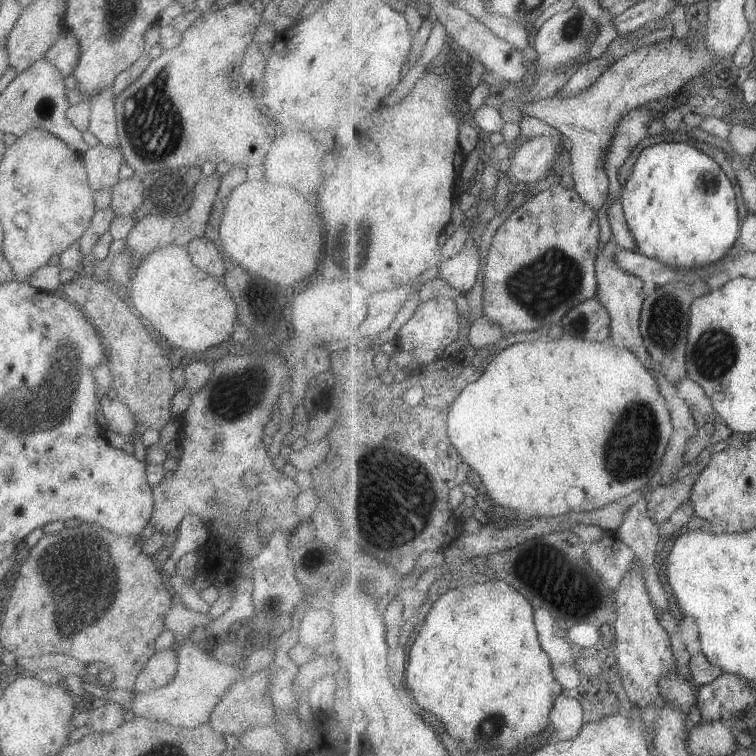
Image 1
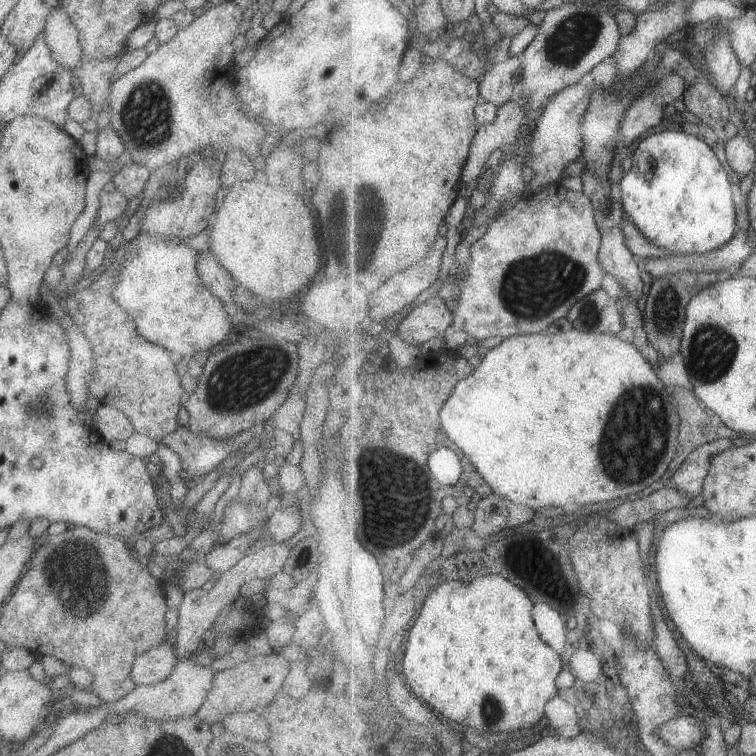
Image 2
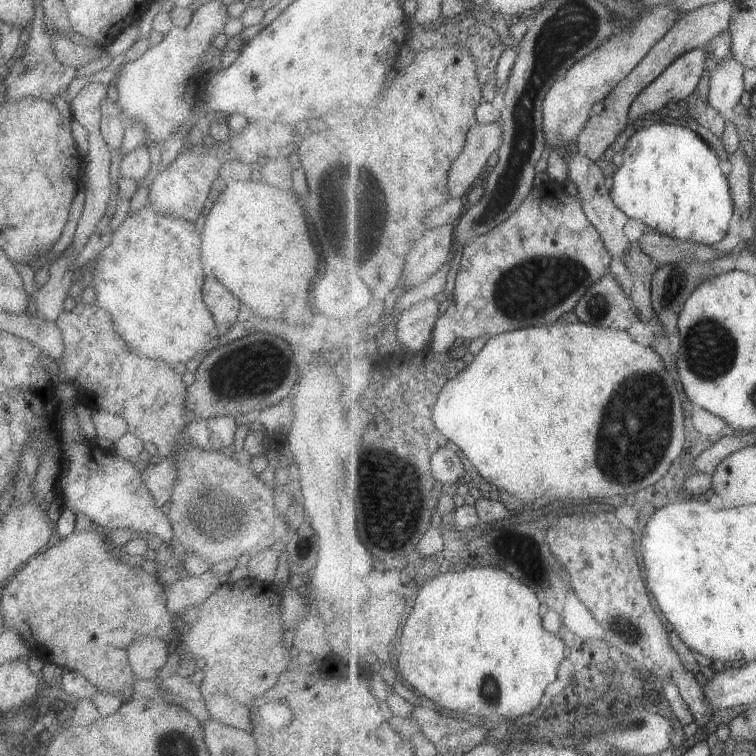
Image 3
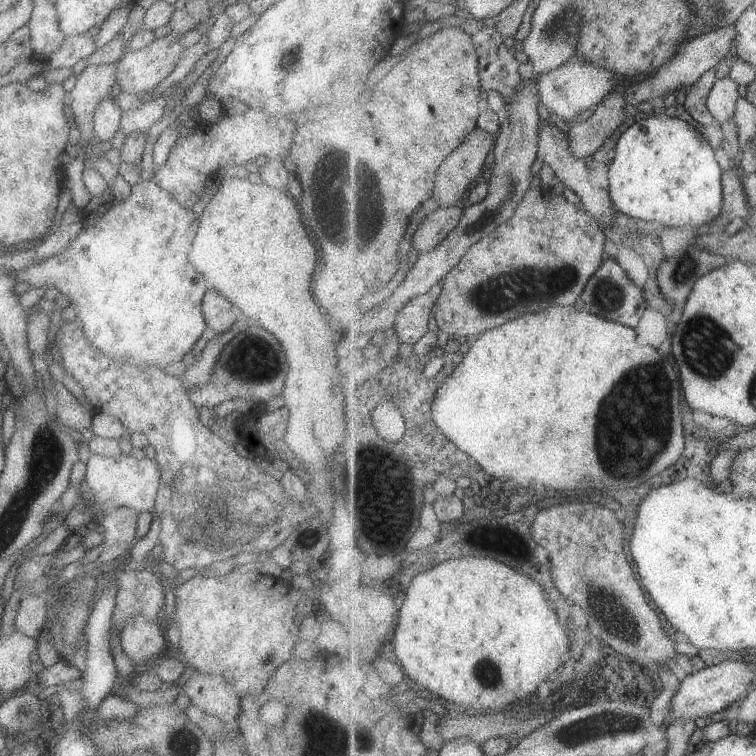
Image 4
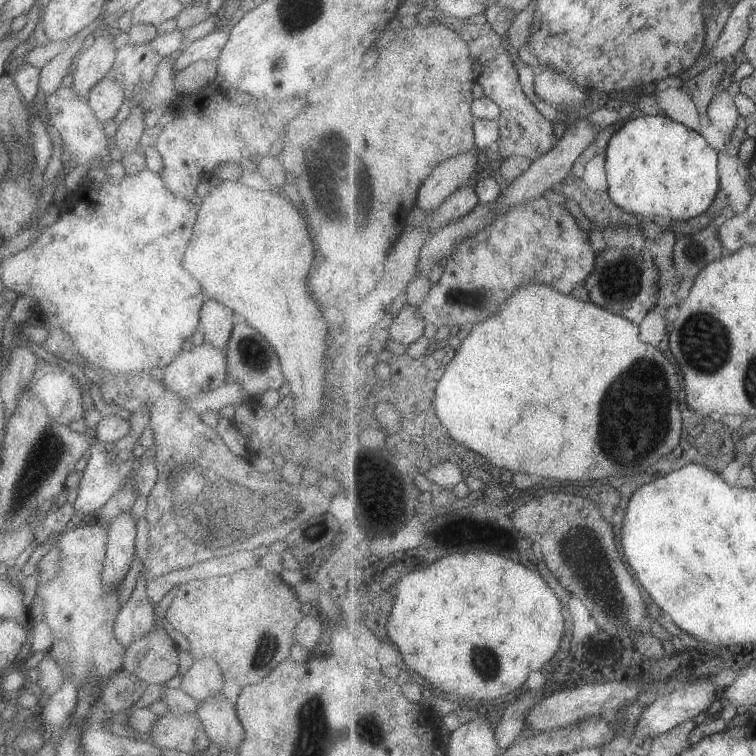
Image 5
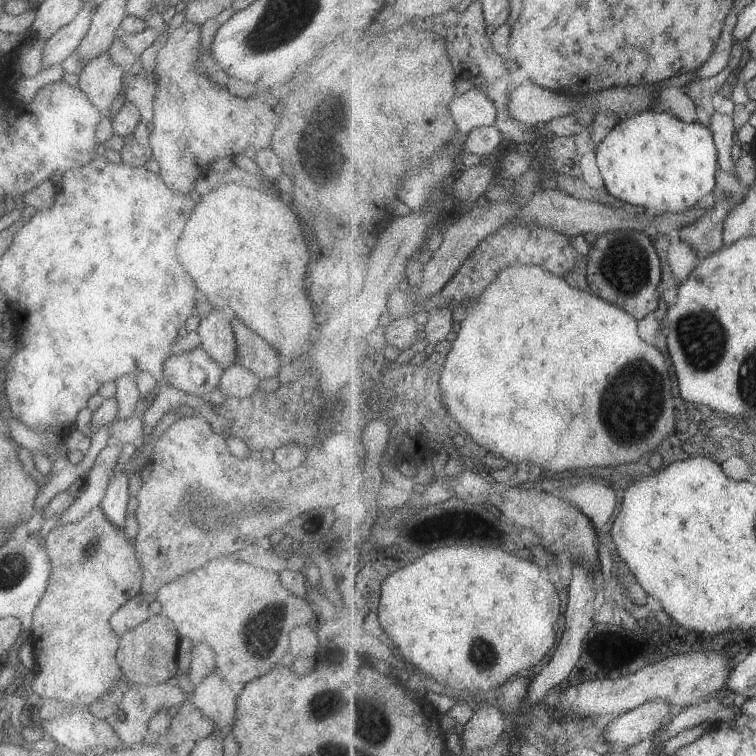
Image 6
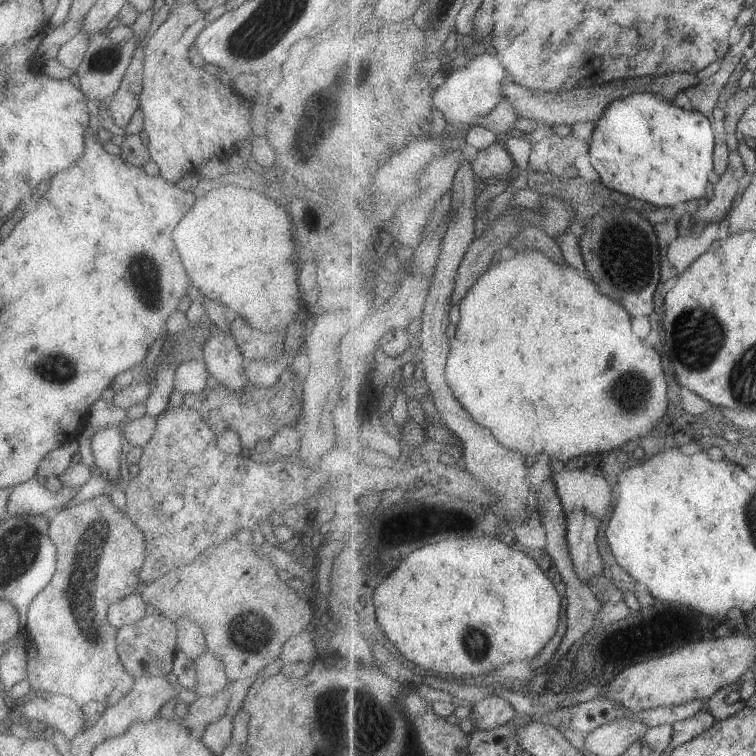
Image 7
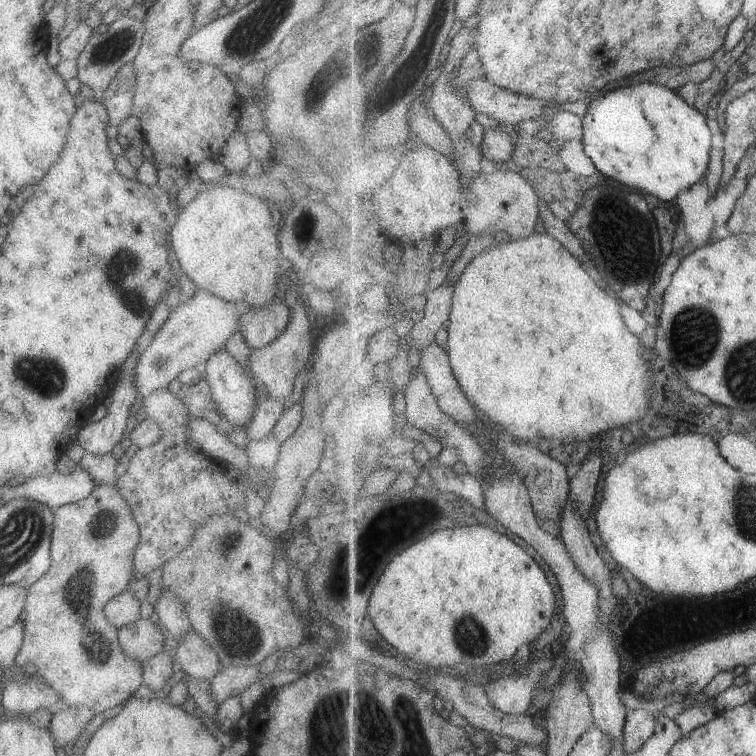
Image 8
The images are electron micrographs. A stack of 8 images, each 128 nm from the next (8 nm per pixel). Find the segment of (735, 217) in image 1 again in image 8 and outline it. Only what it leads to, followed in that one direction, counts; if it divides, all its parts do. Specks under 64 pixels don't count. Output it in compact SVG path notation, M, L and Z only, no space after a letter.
M639 83L609 90L603 96L593 98L582 122L585 153L595 162L600 173L623 186L637 186L643 193L653 195L661 201L678 199L684 189L700 183L710 168L709 152L713 134L709 130L706 116L689 105L677 91L666 88L665 85Z

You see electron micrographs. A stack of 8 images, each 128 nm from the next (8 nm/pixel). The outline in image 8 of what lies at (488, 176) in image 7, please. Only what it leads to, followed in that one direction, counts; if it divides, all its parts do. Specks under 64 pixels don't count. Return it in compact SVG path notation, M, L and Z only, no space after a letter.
M505 125L484 129L483 156L495 166L511 166L513 154L517 150L516 132Z

